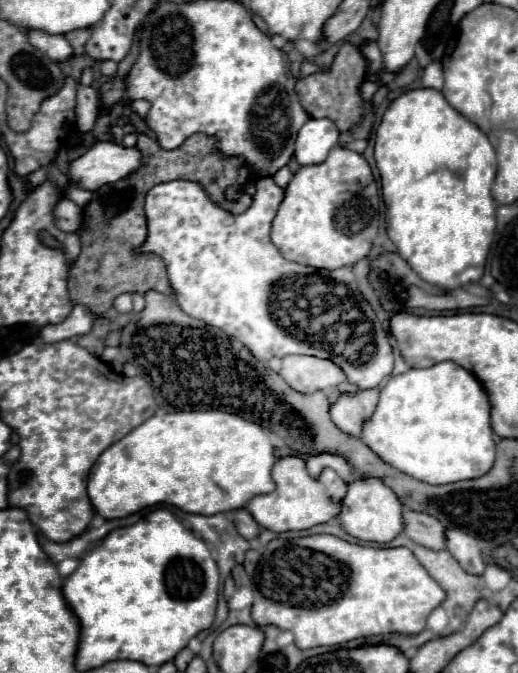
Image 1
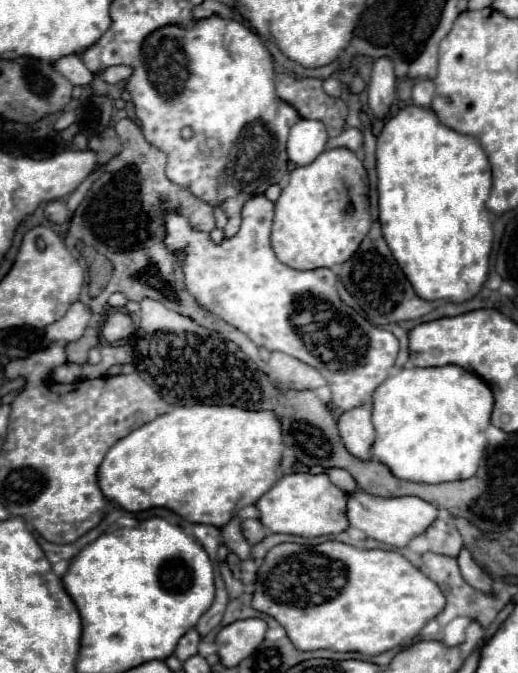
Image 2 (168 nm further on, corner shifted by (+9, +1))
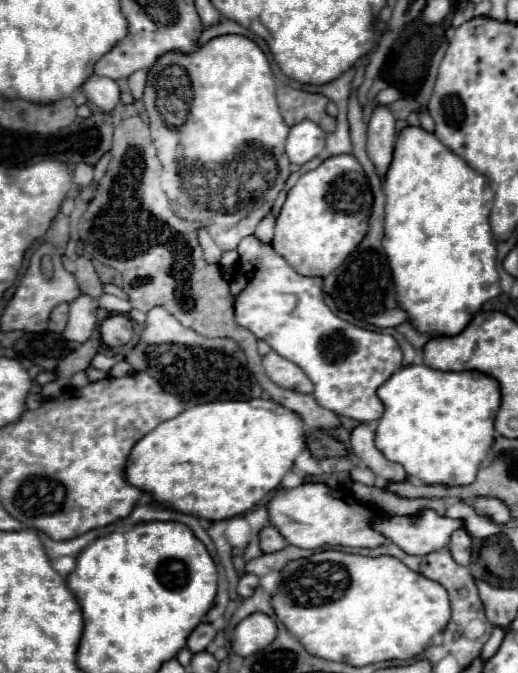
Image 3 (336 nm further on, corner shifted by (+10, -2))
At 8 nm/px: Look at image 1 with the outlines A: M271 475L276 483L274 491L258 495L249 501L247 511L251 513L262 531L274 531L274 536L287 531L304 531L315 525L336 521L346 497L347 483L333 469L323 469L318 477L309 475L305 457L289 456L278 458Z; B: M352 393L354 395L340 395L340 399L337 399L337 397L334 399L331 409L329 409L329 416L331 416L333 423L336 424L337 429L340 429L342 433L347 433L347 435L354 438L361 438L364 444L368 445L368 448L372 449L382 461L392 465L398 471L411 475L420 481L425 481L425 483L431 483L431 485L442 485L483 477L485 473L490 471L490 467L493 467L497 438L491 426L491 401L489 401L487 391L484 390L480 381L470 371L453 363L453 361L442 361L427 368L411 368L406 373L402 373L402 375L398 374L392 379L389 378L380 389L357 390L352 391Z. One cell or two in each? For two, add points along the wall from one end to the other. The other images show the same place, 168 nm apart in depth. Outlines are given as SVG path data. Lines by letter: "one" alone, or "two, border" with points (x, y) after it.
A: one
B: two, border (380, 389), (375, 409), (371, 417), (362, 426), (361, 437)

